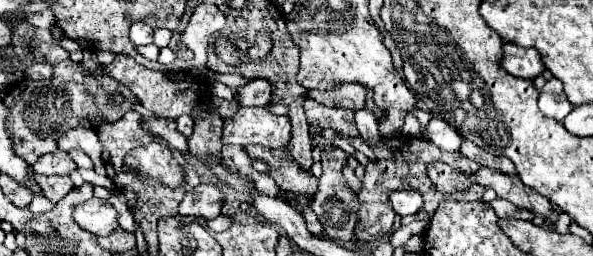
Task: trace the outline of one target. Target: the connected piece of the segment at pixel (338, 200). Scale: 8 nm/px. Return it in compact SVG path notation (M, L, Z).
M310 127L310 139L314 147L322 147L322 177L320 177L320 185L318 185L318 193L316 199L312 203L312 211L318 215L326 235L334 237L334 239L356 239L354 237L354 225L358 221L358 195L348 187L342 169L348 165L348 155L344 149L334 147L330 141L326 141L322 137L322 127Z

